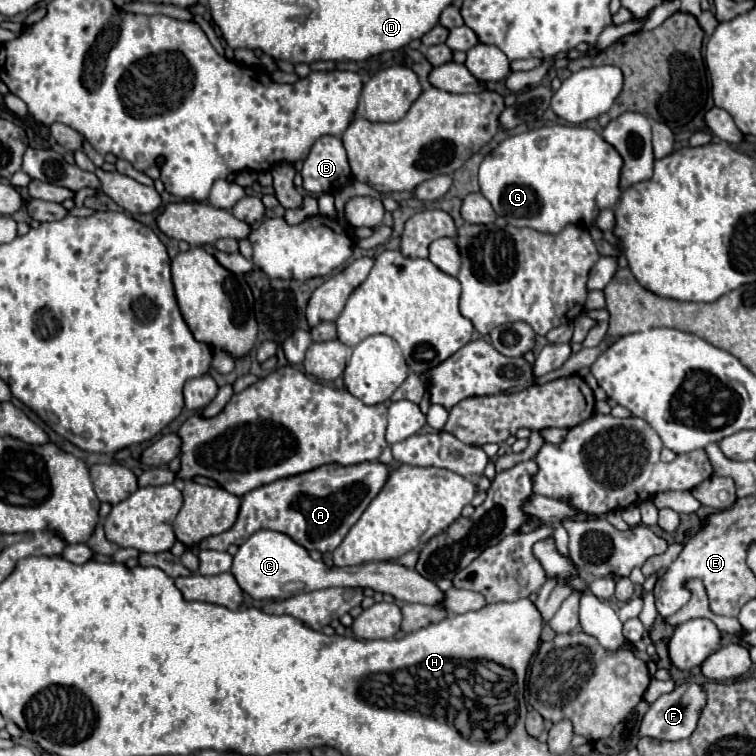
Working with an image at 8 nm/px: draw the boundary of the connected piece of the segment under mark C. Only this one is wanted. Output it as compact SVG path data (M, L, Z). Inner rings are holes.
M256 531L244 545L240 545L234 555L232 575L244 593L252 599L288 599L296 593L316 591L326 587L370 587L380 593L390 593L394 599L404 603L422 603L440 607L444 601L444 591L436 583L422 577L418 571L402 567L398 563L364 563L356 567L326 567L322 561L314 561L310 553L292 541L286 533L278 531Z

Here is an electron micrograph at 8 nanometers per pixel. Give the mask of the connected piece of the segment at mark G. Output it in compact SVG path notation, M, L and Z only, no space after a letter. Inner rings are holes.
M552 125L552 127L542 127L542 129L534 129L534 131L526 131L520 135L512 135L506 137L490 155L484 157L484 161L480 163L480 173L478 173L478 181L480 181L480 191L482 195L492 203L496 215L504 217L510 225L514 227L530 227L542 233L560 233L568 223L576 223L576 225L590 225L598 213L602 209L614 207L614 203L620 199L620 169L622 169L622 157L616 153L616 149L612 145L608 145L596 131L588 129L588 127L578 127L578 125Z

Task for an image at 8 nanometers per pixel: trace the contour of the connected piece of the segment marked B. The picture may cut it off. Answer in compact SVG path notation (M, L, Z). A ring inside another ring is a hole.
M320 137L310 149L300 171L302 187L308 193L334 193L350 181L350 165L340 137Z

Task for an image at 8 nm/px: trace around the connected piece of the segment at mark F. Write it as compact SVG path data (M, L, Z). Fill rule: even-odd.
M684 683L678 685L672 693L666 693L662 697L658 697L650 709L646 711L642 723L640 723L640 731L638 737L652 737L652 739L660 739L660 741L680 741L686 739L694 733L696 723L698 723L698 715L702 711L702 707L706 705L706 693L702 691L700 685L696 683Z

